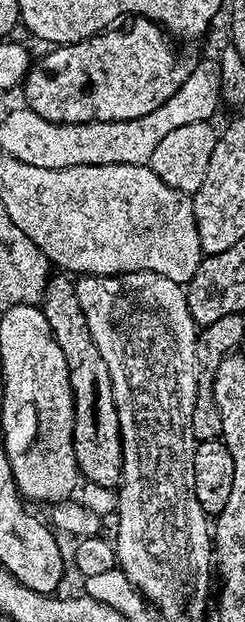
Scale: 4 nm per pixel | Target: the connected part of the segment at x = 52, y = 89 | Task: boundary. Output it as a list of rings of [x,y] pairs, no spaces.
[[[136,18],[129,28],[121,32],[105,30],[84,40],[65,42],[48,50],[40,61],[33,63],[24,78],[23,103],[34,114],[55,124],[93,124],[111,120],[137,120],[150,110],[158,110],[162,102],[169,100],[184,85],[186,68],[180,65],[176,52],[172,49],[173,37],[152,20]]]

